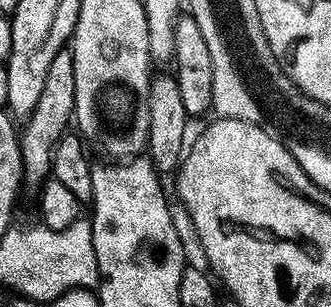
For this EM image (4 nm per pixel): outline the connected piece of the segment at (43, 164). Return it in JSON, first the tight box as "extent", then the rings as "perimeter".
{"extent":[19,49,75,184],"perimeter":[[[64,49],[53,57],[49,73],[45,77],[45,89],[37,100],[37,109],[25,120],[19,135],[19,148],[23,158],[23,178],[28,184],[42,184],[52,174],[51,157],[53,144],[68,130],[75,109],[75,90],[73,89],[73,57],[70,50]]]}

